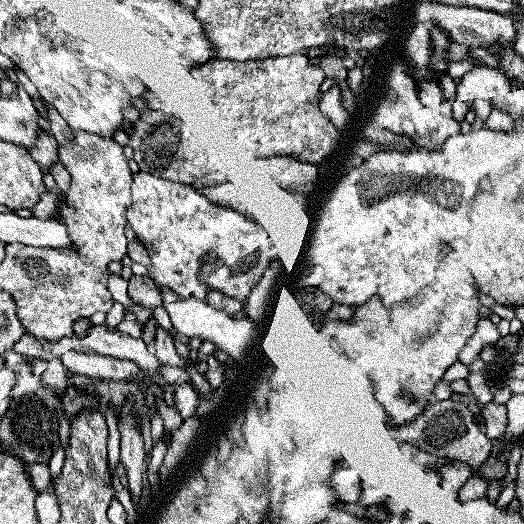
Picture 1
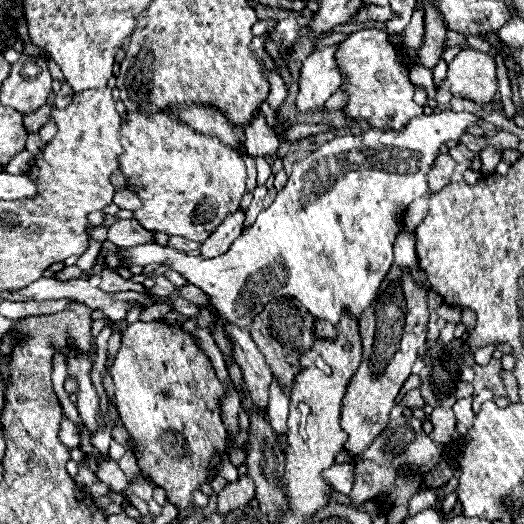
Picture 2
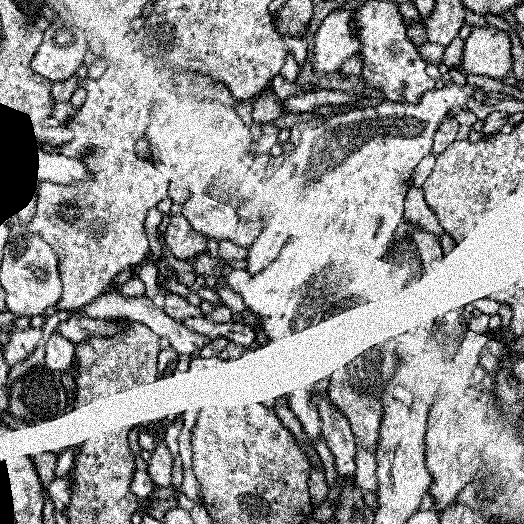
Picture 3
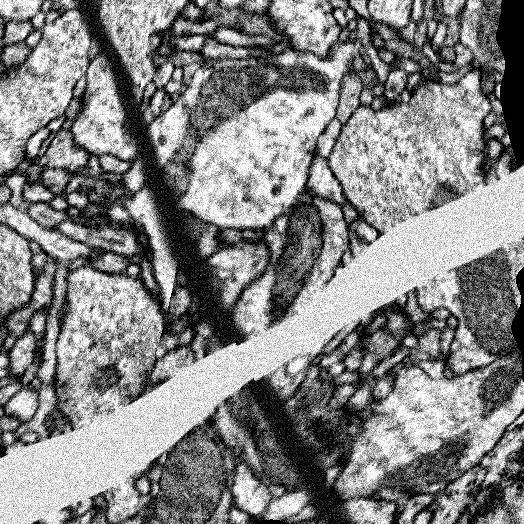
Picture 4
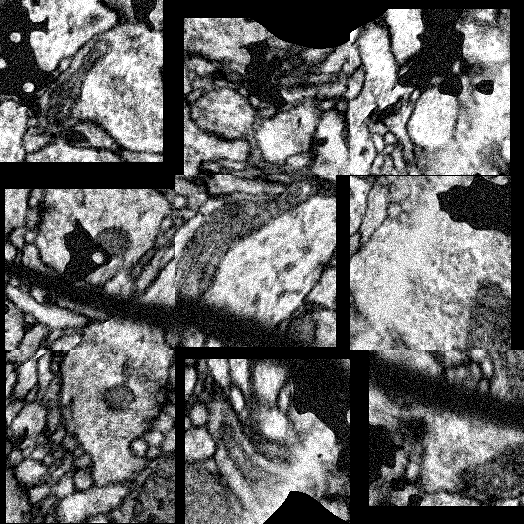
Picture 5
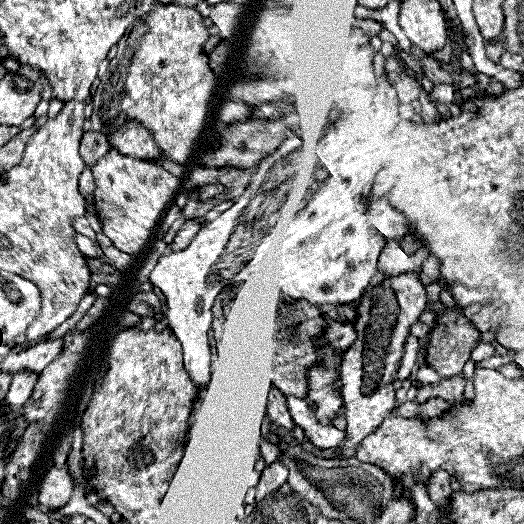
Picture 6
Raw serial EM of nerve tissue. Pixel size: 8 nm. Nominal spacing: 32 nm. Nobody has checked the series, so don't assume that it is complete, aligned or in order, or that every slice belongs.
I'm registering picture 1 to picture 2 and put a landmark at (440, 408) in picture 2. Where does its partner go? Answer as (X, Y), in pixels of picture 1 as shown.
(492, 403)

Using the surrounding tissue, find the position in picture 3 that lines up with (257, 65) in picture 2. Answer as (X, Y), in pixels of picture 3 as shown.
(273, 41)

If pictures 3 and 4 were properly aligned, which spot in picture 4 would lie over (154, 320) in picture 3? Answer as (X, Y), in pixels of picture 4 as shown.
(20, 224)

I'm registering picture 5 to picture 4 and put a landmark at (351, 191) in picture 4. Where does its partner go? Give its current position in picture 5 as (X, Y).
(364, 302)

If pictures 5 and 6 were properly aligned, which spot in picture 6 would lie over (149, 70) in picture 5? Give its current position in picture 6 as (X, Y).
(192, 48)

